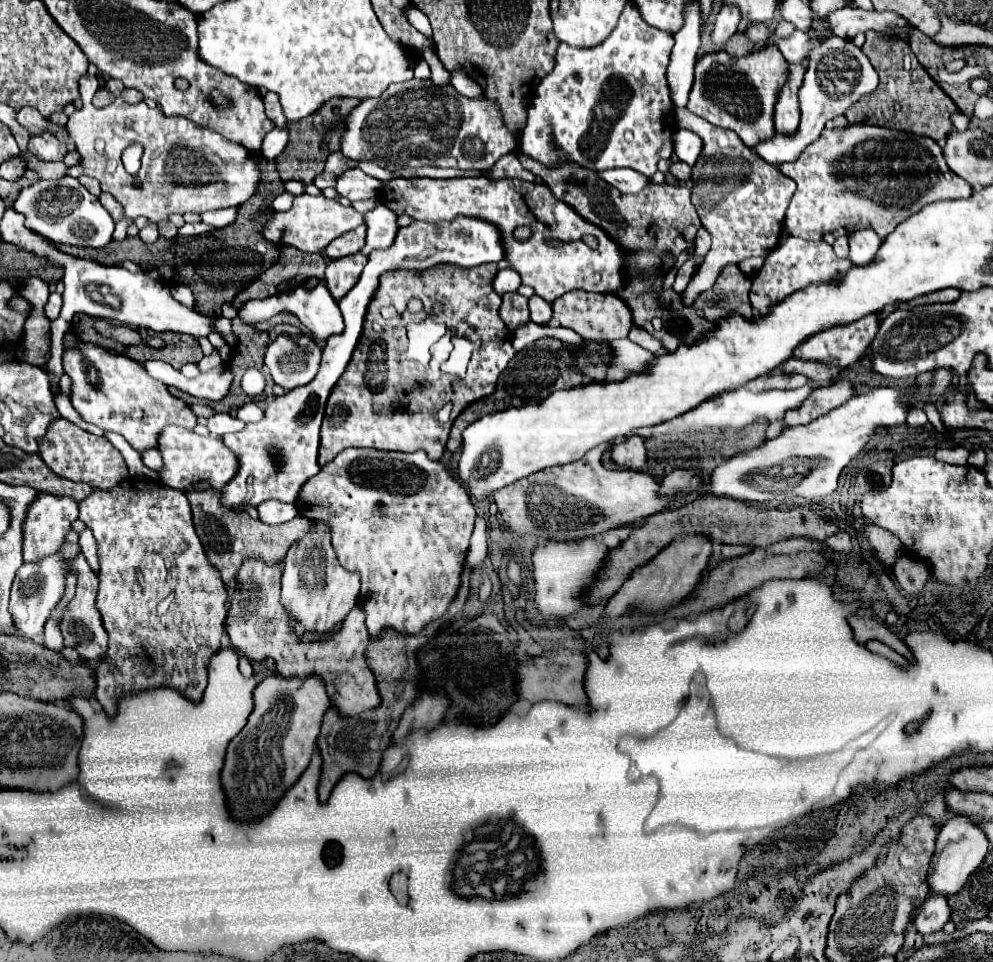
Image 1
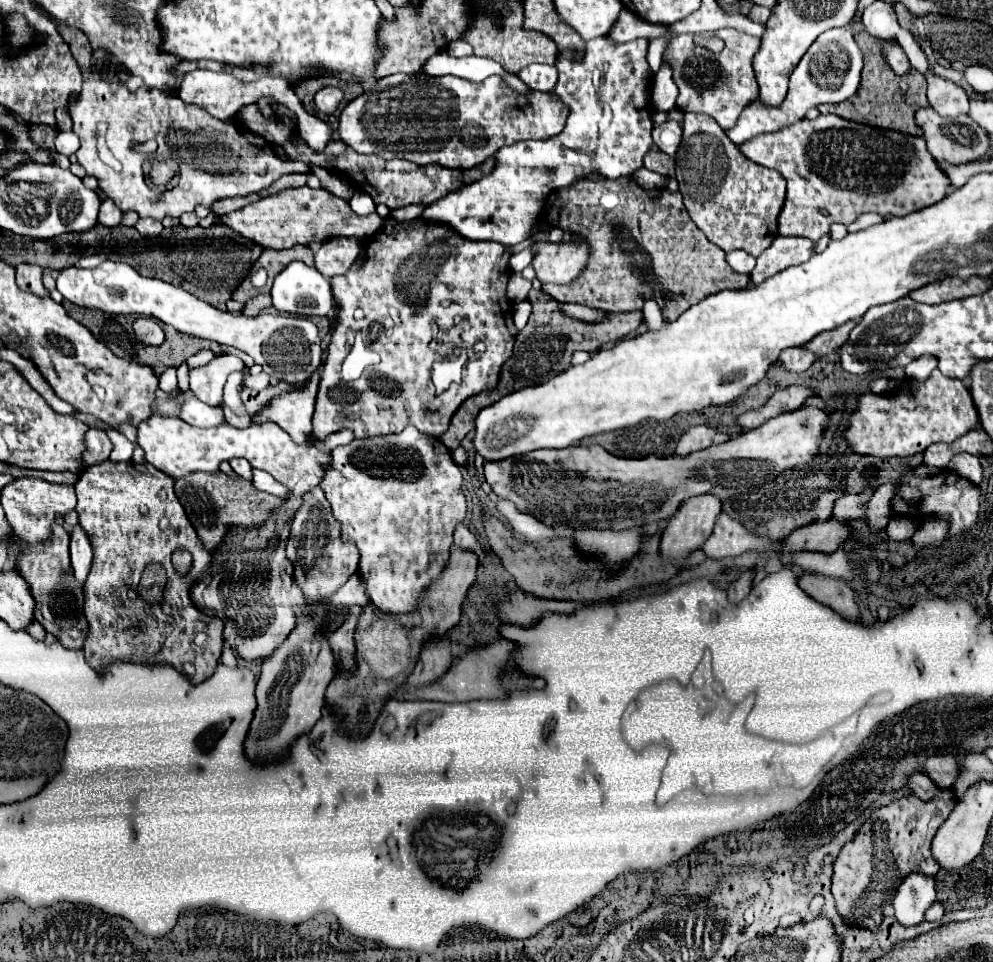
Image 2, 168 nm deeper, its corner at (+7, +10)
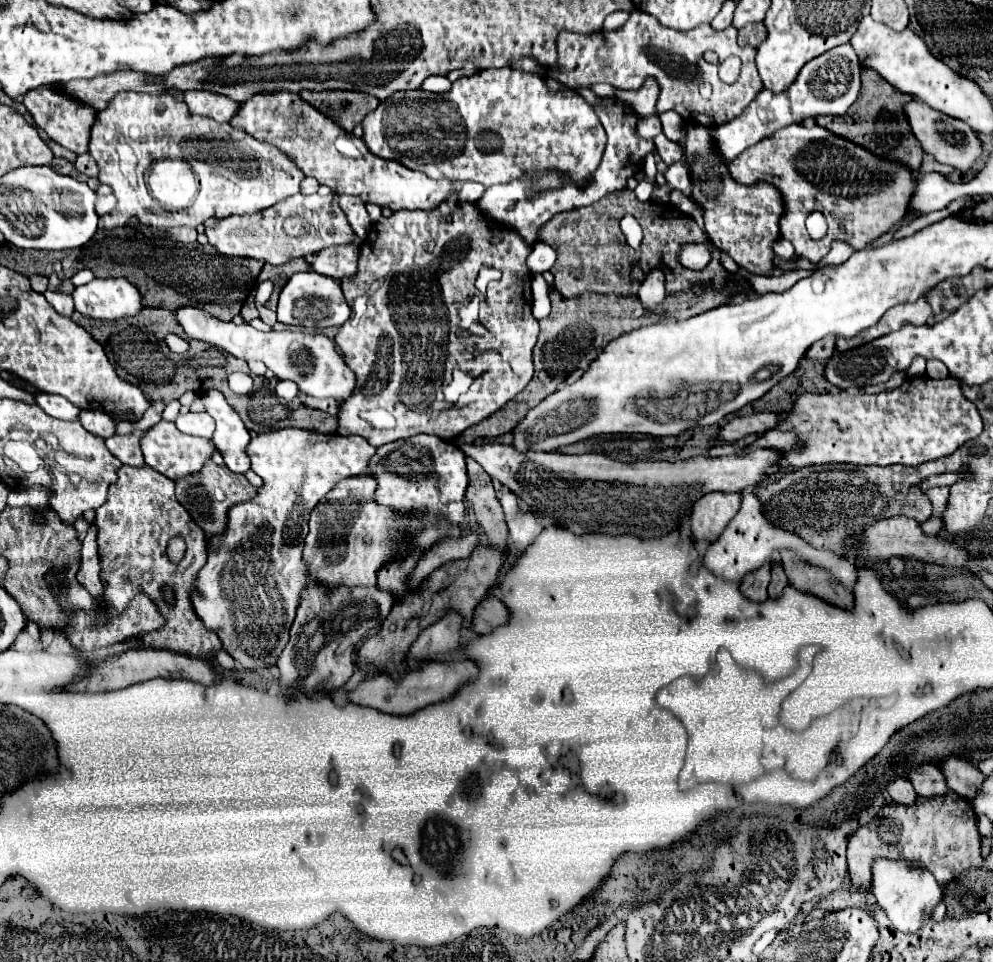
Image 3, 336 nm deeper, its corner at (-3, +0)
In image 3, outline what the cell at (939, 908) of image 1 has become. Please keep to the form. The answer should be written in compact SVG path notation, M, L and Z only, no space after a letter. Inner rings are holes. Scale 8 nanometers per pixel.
M878 858L872 864L872 884L868 894L888 914L894 928L900 932L916 932L942 900L942 886L934 880L934 876L930 876L930 872L926 872L926 868L906 864L906 860Z

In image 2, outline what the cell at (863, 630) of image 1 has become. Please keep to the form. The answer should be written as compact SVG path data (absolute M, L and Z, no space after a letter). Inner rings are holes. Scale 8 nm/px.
M804 572L800 576L800 588L808 592L816 602L832 608L834 612L840 612L842 618L852 622L860 620L860 608L854 602L854 596L848 596L850 586L844 580Z

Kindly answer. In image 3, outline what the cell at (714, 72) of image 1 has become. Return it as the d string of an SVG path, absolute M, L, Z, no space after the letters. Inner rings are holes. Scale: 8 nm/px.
M634 10L630 20L622 28L616 28L614 32L598 30L598 32L594 32L594 36L582 36L578 32L560 32L558 40L556 40L558 68L548 68L548 78L556 80L556 82L560 82L572 90L574 88L592 88L598 82L606 82L606 84L612 84L616 88L638 90L638 88L642 88L646 78L654 78L656 84L660 86L660 94L658 94L658 102L656 102L658 114L662 114L666 110L674 110L690 124L702 124L706 128L714 128L718 124L732 120L734 116L740 116L740 112L764 88L760 74L756 70L756 64L754 64L756 48L750 48L750 46L740 48L736 44L736 34L738 34L736 28L726 28L726 30L718 32L710 24L700 24L698 28L692 28L690 32L678 32L674 28L666 28L666 26L658 24L658 20L654 20L654 16L650 16L642 10ZM706 50L716 52L718 60L726 60L728 56L738 56L742 60L740 78L734 84L724 84L718 78L718 66L708 64L704 60L702 54Z

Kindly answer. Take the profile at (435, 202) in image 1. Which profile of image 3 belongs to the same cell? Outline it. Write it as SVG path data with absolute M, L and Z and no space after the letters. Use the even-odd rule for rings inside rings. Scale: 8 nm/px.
M260 92L240 102L242 108L238 116L230 120L236 128L246 130L256 140L268 142L282 152L286 152L298 168L316 178L320 184L330 186L334 194L352 194L360 196L364 202L376 206L388 206L396 210L432 210L436 208L450 192L450 180L430 180L422 172L408 170L396 160L382 160L366 150L362 138L348 134L332 118L318 112L312 104L304 102L298 94L292 92Z

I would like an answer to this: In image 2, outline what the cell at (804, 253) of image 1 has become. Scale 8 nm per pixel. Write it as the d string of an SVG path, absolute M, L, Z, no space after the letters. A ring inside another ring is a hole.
M776 236L774 242L760 254L756 268L750 274L752 284L760 284L766 278L778 274L784 268L802 264L810 260L814 254L814 242L810 238L796 238L796 236Z

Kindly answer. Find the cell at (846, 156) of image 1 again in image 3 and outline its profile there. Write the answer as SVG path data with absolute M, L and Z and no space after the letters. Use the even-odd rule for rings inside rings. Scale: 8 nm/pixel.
M790 124L790 126L770 134L768 138L760 140L758 144L750 146L738 158L728 162L728 172L740 184L752 186L752 184L758 184L758 182L770 182L780 190L782 200L784 200L784 214L782 214L780 224L778 224L780 226L780 236L786 238L788 242L792 242L794 250L796 250L796 256L808 258L810 262L820 262L828 254L830 244L834 240L846 242L854 250L868 248L872 240L876 240L878 236L892 230L896 226L896 222L900 222L906 216L910 196L916 188L914 174L910 172L910 168L906 168L902 164L896 164L896 162L878 160L868 150L858 148L856 144L852 144L852 142L840 138L840 136L834 136L832 132L828 132L822 126L806 128L802 124ZM814 210L820 210L820 212L824 212L826 218L830 218L828 220L828 234L826 234L824 240L812 240L806 232L804 220Z

